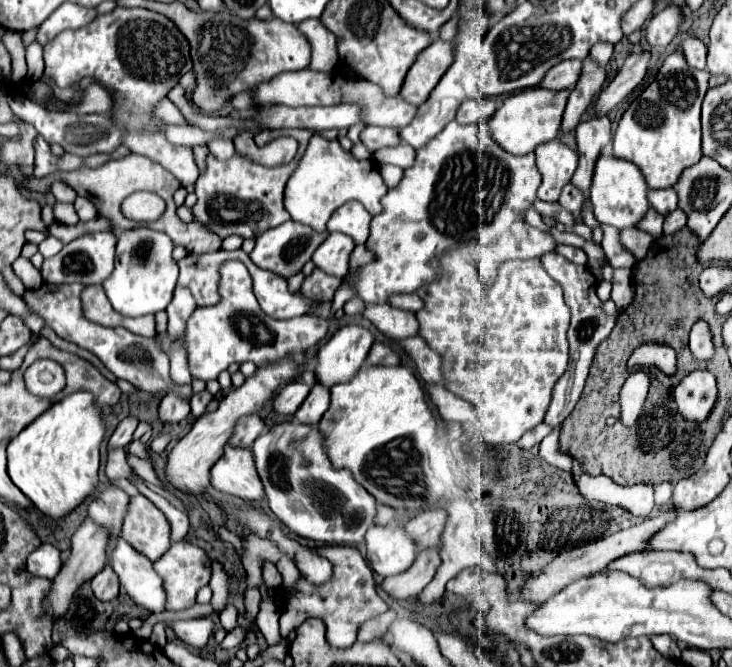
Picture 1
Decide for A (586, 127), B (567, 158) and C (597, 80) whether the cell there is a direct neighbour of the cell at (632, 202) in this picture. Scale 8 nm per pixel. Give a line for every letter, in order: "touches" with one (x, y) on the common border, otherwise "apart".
A: touches (589, 189)
B: apart
C: apart

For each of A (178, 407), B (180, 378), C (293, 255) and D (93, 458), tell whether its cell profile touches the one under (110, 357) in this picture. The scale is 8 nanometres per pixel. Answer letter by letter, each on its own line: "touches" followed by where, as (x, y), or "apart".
A: touches (178, 393)
B: touches (170, 376)
C: apart
D: apart

